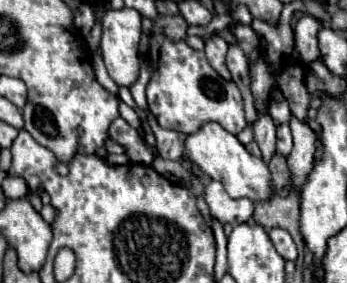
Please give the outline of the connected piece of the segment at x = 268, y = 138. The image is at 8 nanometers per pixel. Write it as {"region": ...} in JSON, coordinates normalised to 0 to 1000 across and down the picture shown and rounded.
{"region":[[[744,406],[744,428],[726,442],[726,463],[738,477],[738,505],[755,534],[755,569],[778,576],[790,534],[795,534],[795,442],[784,442],[784,420],[767,406]]]}

